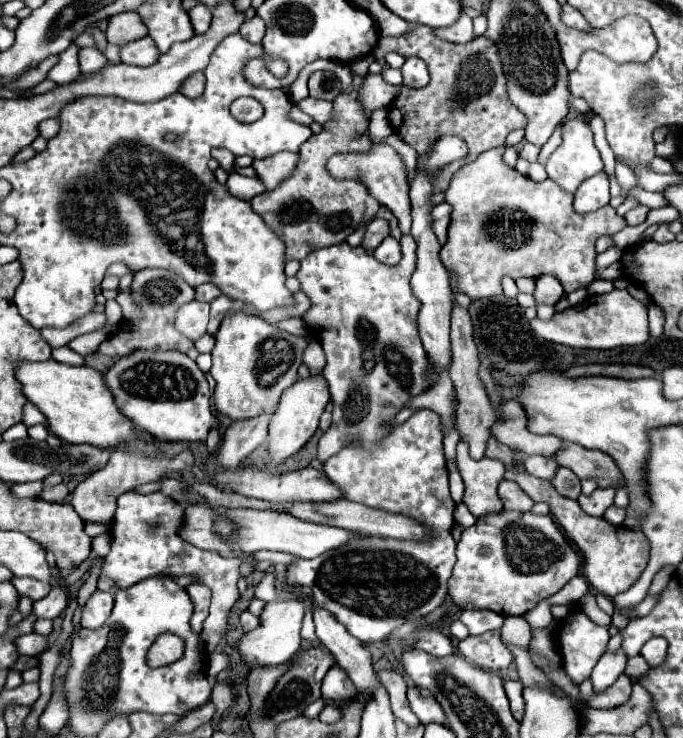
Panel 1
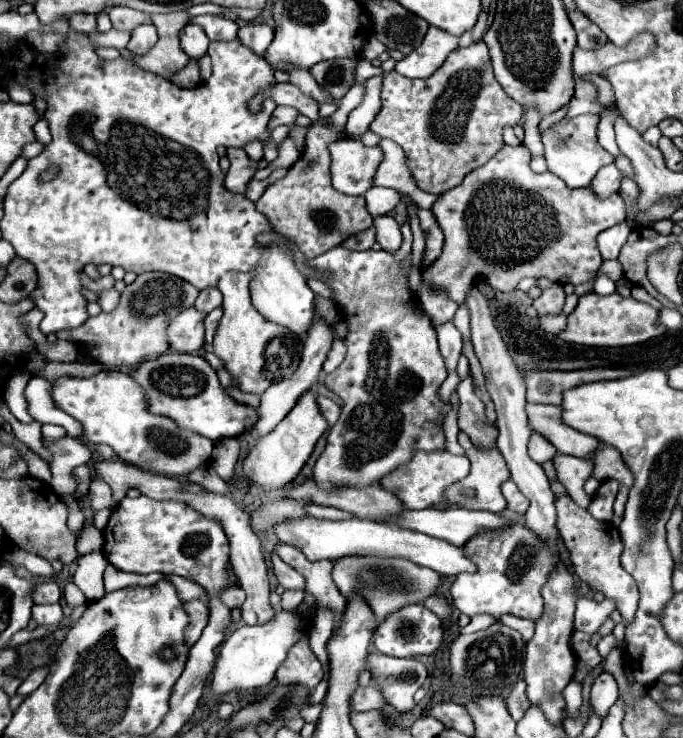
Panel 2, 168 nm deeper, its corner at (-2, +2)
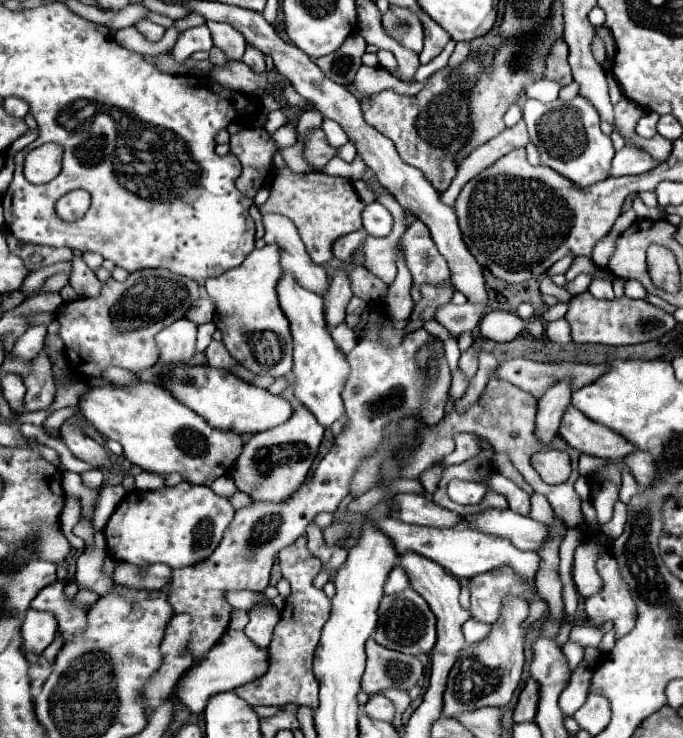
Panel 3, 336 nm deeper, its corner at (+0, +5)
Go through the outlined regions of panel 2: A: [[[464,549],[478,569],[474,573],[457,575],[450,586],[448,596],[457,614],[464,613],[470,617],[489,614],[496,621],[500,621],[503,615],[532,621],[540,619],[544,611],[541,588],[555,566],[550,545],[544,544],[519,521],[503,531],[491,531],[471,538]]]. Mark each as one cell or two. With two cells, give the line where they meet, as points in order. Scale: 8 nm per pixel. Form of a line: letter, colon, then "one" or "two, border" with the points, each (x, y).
A: one

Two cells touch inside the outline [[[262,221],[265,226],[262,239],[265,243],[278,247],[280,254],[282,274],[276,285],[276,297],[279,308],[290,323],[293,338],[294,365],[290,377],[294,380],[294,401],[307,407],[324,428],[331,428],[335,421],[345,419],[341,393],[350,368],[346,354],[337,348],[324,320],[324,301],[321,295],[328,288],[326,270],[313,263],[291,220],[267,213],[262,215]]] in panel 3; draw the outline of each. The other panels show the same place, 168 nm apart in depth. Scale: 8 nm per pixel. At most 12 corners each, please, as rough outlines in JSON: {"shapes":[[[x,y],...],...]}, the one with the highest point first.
{"shapes":[[[262,215],[265,243],[278,247],[282,270],[322,295],[323,266],[313,263],[297,228],[285,217]],[[282,270],[293,396],[324,428],[345,419],[350,368],[324,301]]]}

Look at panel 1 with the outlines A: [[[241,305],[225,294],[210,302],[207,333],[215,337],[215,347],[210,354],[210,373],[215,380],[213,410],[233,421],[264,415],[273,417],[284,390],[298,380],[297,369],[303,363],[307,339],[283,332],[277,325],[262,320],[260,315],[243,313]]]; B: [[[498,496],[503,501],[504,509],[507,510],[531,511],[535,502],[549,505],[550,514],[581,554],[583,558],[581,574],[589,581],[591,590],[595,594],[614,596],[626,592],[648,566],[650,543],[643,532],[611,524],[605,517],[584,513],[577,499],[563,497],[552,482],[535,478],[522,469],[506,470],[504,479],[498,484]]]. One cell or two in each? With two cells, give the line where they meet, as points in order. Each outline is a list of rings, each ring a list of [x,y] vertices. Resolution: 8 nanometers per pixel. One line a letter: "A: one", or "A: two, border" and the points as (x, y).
A: two, border (239, 309), (236, 308), (228, 312), (222, 318), (214, 335)
B: two, border (504, 479), (507, 478), (514, 481), (535, 501)

